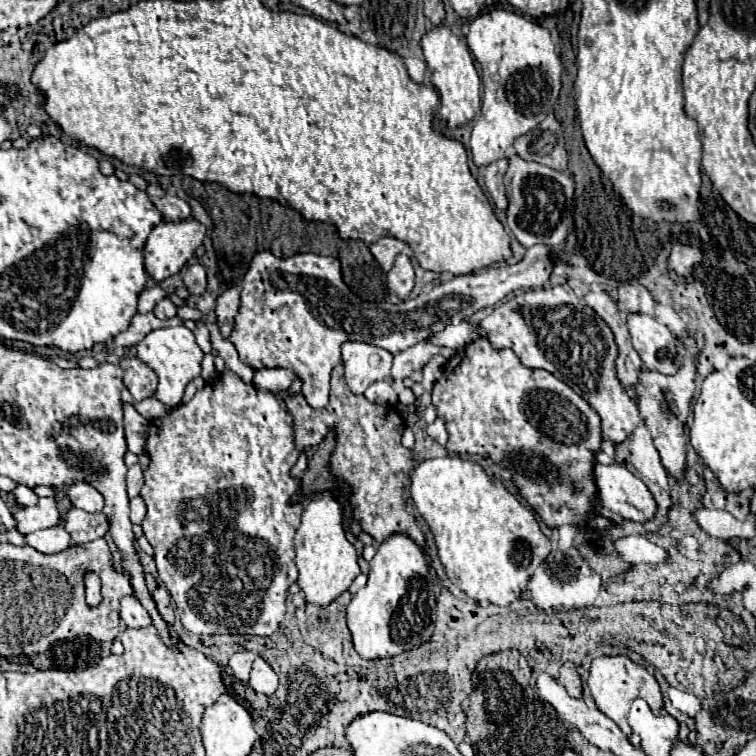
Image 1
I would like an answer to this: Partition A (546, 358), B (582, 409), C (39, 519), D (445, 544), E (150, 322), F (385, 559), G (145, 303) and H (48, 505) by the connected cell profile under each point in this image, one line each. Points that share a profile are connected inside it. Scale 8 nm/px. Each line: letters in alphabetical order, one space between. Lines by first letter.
A
B
C H
D
E
F
G

